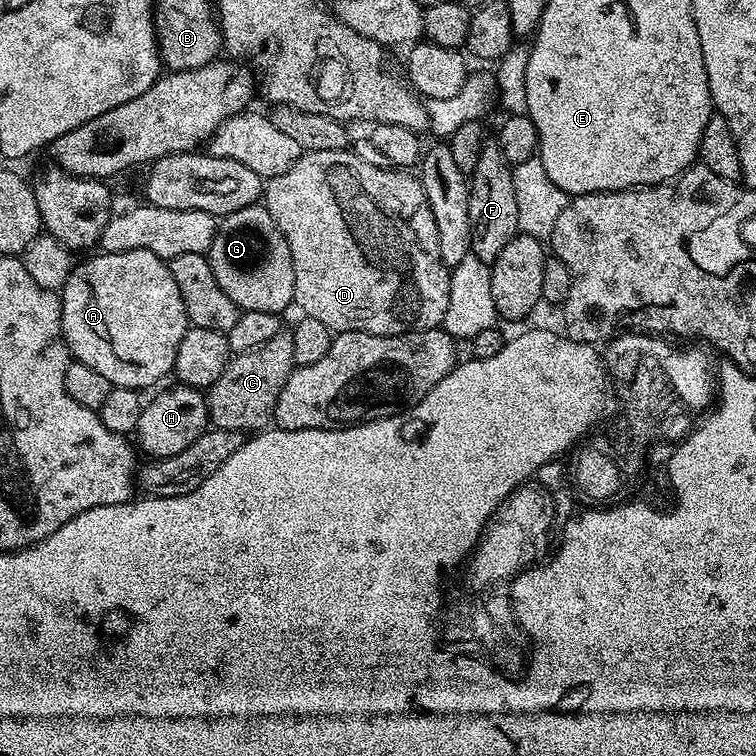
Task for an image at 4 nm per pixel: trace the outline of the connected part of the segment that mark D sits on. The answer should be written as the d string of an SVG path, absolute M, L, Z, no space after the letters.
M348 148L338 150L314 150L304 152L282 174L271 177L265 183L262 193L262 206L274 218L278 230L290 246L290 258L294 262L294 304L303 315L322 322L333 334L341 332L365 332L379 336L397 336L407 332L421 332L427 328L438 328L443 325L446 306L450 302L450 269L444 265L438 250L438 226L434 226L434 214L426 198L423 186L411 171L397 170L389 166L372 166L358 158Z

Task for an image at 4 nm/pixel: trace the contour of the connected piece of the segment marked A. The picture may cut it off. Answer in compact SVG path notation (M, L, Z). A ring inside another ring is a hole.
M150 250L101 251L99 255L89 255L84 258L89 260L81 264L79 261L59 293L64 343L75 359L98 370L114 388L145 390L172 372L178 342L182 342L182 334L190 327L182 294L178 294L178 282L170 274L168 261L150 254Z

